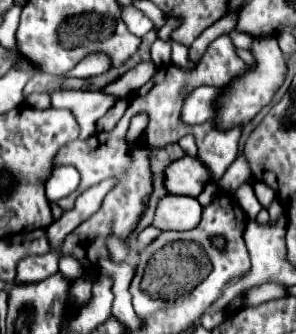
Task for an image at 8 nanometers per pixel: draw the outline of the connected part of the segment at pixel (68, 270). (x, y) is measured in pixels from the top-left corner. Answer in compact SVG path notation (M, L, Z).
M62 257L60 265L58 265L58 271L68 279L74 279L74 277L82 275L82 267L74 257Z

